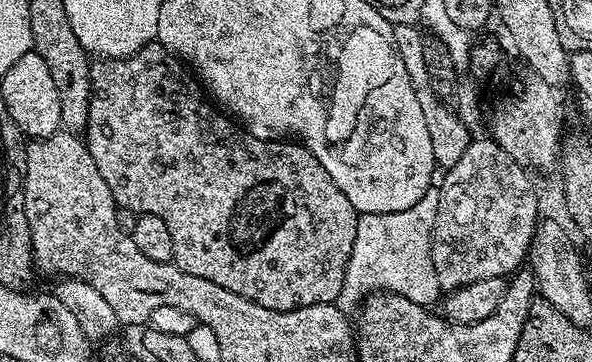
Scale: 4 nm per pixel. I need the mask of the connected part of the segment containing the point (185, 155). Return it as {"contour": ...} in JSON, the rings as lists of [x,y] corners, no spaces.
{"contour":[[[142,46],[136,54],[128,58],[104,58],[92,61],[90,65],[91,103],[85,129],[89,156],[93,156],[97,172],[101,172],[101,180],[109,184],[109,192],[116,207],[124,211],[132,210],[132,215],[135,216],[161,216],[161,220],[169,224],[176,266],[193,276],[201,276],[201,280],[213,280],[213,284],[221,284],[221,288],[229,288],[229,292],[237,292],[237,296],[245,296],[245,300],[261,304],[261,308],[296,310],[313,304],[334,303],[338,299],[345,280],[345,268],[353,252],[353,240],[357,240],[357,224],[361,215],[353,208],[353,204],[349,204],[345,192],[341,192],[341,188],[333,184],[333,176],[329,176],[329,172],[321,168],[321,160],[317,160],[313,152],[309,152],[306,146],[295,140],[268,140],[250,134],[238,121],[232,120],[222,109],[213,105],[196,75],[164,46]]]}

